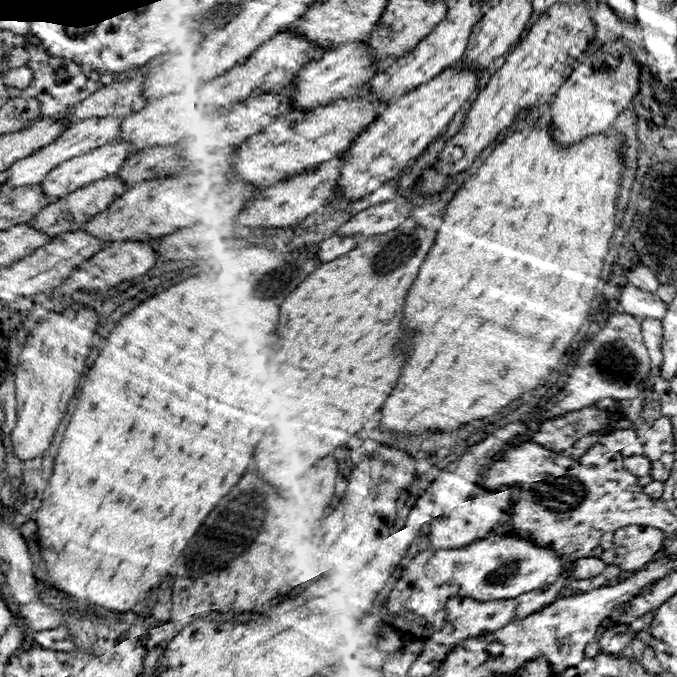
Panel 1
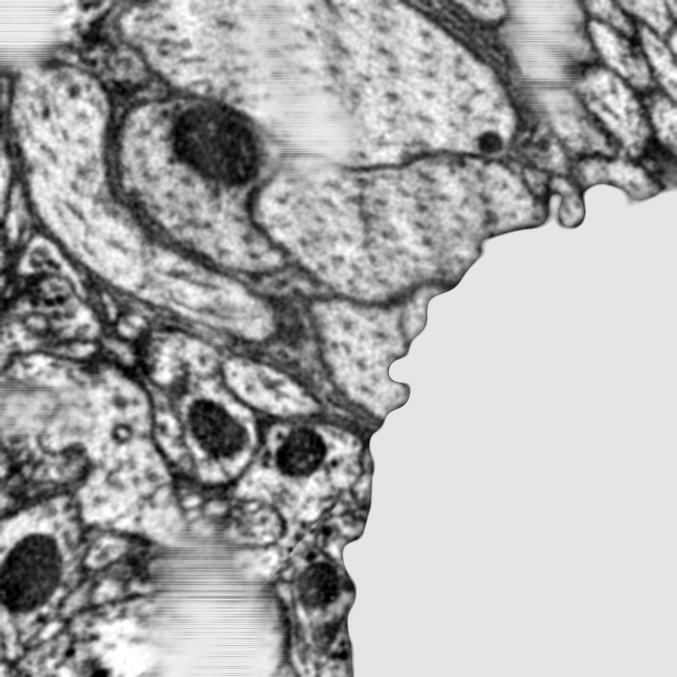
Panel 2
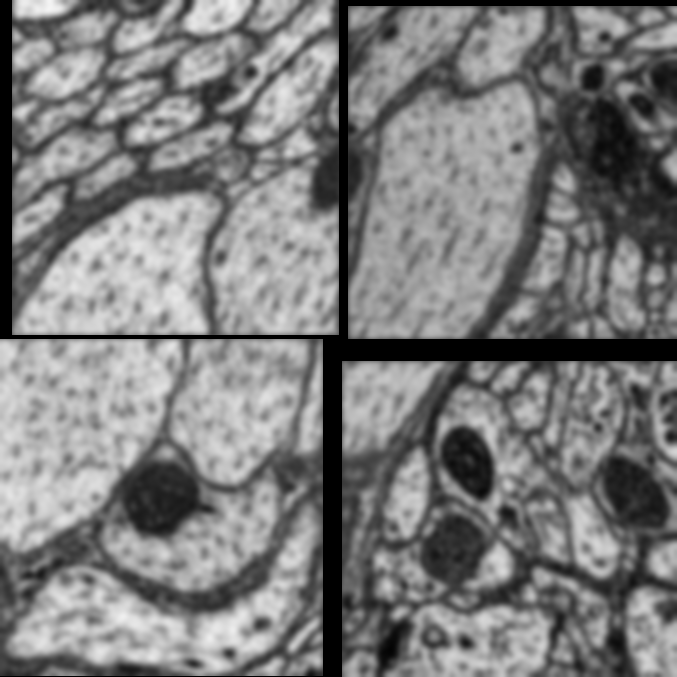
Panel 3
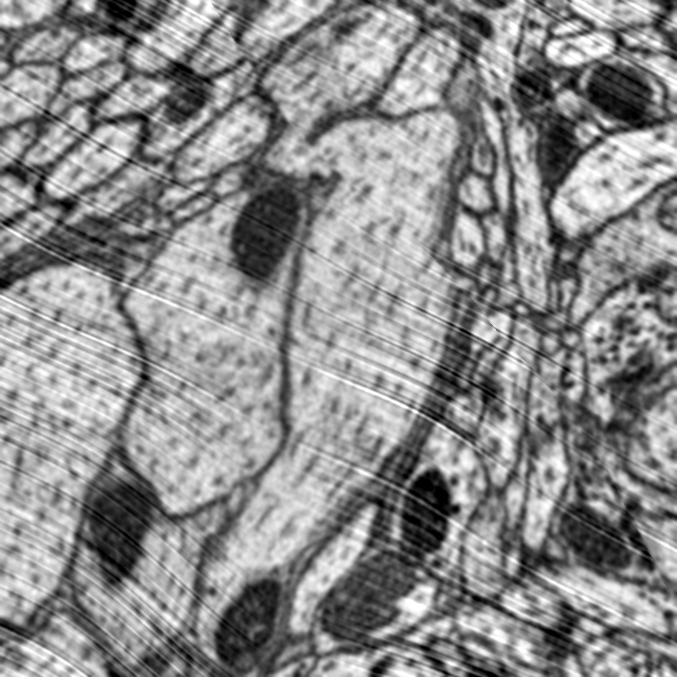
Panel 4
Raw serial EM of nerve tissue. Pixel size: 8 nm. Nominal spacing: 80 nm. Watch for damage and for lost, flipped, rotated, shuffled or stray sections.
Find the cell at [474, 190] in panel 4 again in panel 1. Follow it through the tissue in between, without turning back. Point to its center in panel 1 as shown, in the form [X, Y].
[641, 304]

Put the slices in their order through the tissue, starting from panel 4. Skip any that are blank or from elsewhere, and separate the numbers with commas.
4, 3, 2, 1

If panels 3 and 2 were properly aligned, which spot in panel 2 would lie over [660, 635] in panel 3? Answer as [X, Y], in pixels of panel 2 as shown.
[147, 641]

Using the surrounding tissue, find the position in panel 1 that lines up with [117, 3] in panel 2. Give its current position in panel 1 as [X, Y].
[62, 648]

